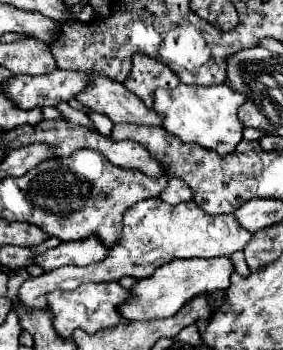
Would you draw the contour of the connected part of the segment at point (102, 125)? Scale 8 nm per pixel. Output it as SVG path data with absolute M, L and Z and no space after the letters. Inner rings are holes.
M88 113L88 117L90 117L90 121L92 121L92 125L100 131L100 133L104 133L104 135L110 135L112 133L112 121L110 119L106 119L104 115L100 115L100 113Z

